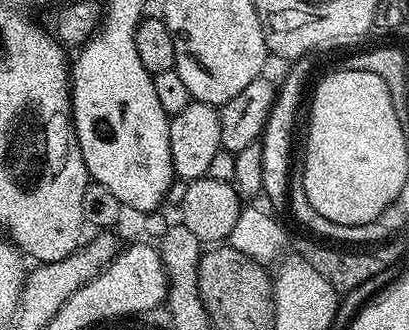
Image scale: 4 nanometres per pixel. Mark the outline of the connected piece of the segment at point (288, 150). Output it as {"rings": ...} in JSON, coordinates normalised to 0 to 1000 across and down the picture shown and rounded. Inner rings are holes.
{"rings":[[[753,170],[719,182],[719,191],[709,200],[714,206],[704,215],[689,252],[685,245],[675,273],[667,330],[660,333],[650,385],[633,424],[641,452],[643,582],[650,603],[655,600],[665,621],[660,630],[677,645],[685,645],[682,639],[692,633],[697,639],[707,621],[709,527],[714,521],[719,467],[714,458],[721,458],[721,379],[733,358],[731,330],[738,306],[743,315],[748,291],[746,270],[765,215],[765,197],[756,182],[758,176]]]}

